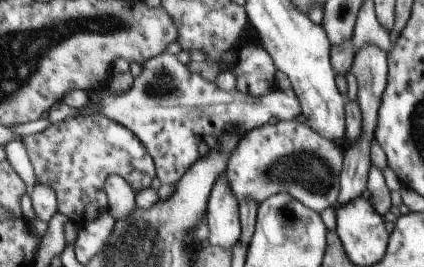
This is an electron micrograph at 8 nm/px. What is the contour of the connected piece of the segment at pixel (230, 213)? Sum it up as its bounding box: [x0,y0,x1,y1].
[205,176,240,248]

